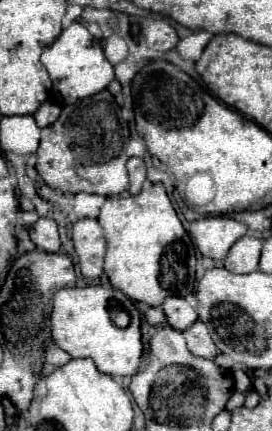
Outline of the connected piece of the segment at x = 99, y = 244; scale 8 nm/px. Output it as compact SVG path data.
M85 218L73 224L73 244L79 258L79 270L85 278L99 278L103 274L105 238L97 220Z

